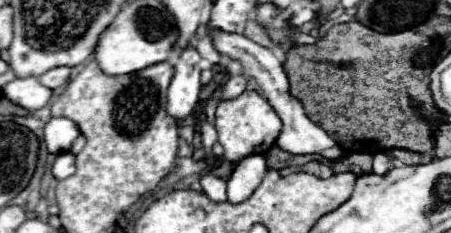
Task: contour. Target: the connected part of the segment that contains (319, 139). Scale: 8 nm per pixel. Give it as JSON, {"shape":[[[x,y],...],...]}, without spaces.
{"shape":[[[223,30],[213,32],[213,46],[217,48],[219,54],[225,54],[231,60],[239,62],[245,76],[251,76],[251,78],[257,80],[257,84],[263,90],[265,98],[269,100],[271,108],[277,112],[277,116],[283,122],[283,130],[281,130],[281,134],[277,138],[277,144],[279,144],[281,150],[285,150],[289,154],[321,154],[323,158],[329,158],[329,160],[337,160],[337,158],[347,154],[343,148],[339,148],[339,144],[335,144],[335,140],[331,140],[331,136],[327,136],[327,132],[319,124],[309,120],[309,116],[305,114],[301,102],[295,96],[291,96],[287,72],[283,68],[283,60],[279,56],[275,56],[275,52],[271,52],[265,46],[255,44],[253,40],[249,40],[243,34],[223,32]]]}

